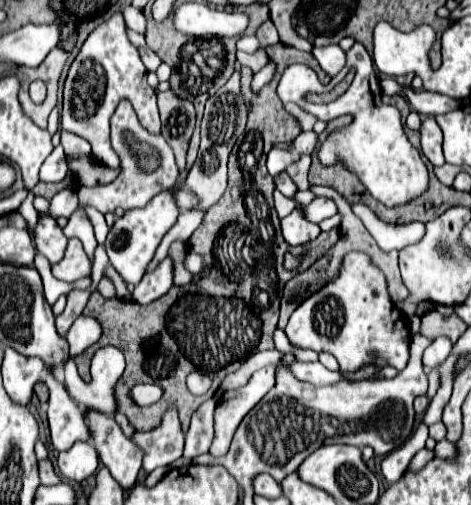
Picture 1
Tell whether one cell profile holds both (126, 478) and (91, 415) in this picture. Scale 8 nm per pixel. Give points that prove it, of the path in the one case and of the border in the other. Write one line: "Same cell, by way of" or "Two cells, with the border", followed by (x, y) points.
Same cell, by way of (125, 479), (103, 449)

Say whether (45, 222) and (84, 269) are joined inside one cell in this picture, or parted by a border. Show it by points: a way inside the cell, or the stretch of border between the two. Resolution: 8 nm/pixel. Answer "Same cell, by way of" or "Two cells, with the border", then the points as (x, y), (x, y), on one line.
Two cells, with the border (52, 265), (57, 264), (57, 262), (60, 262), (64, 258), (64, 253), (67, 249), (69, 238)

